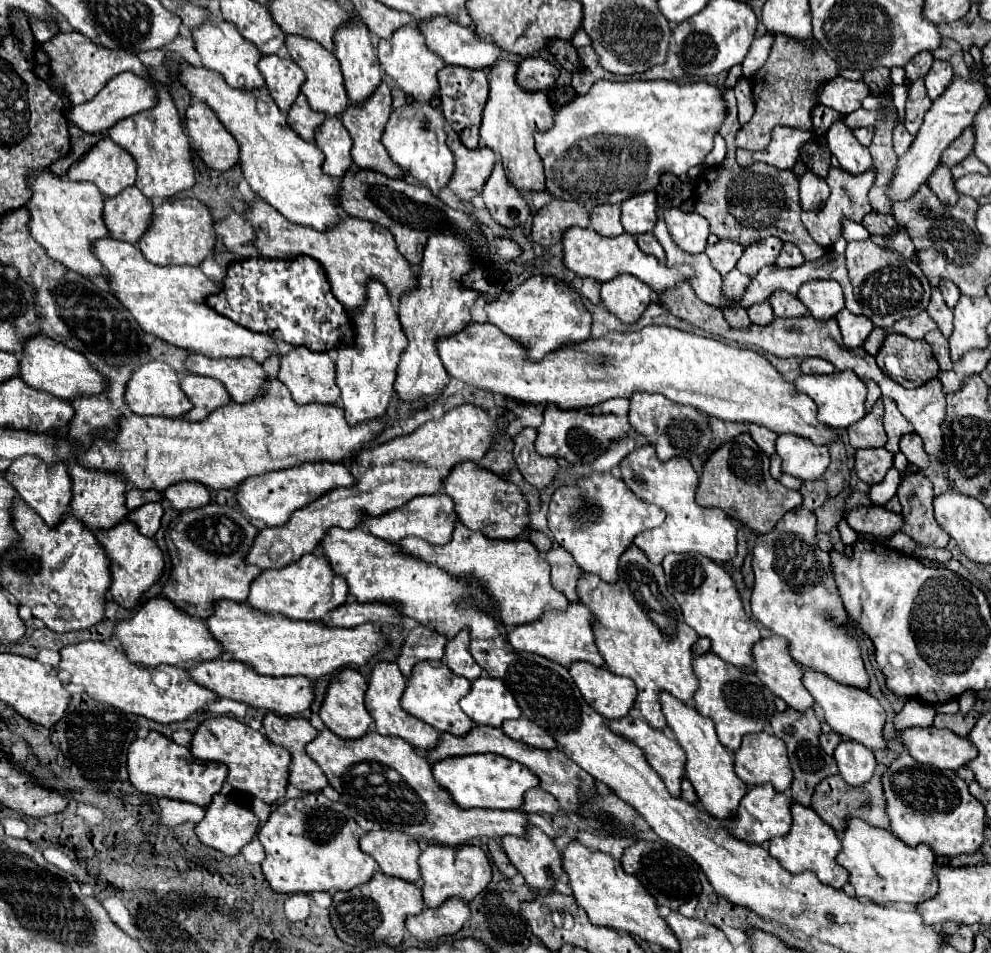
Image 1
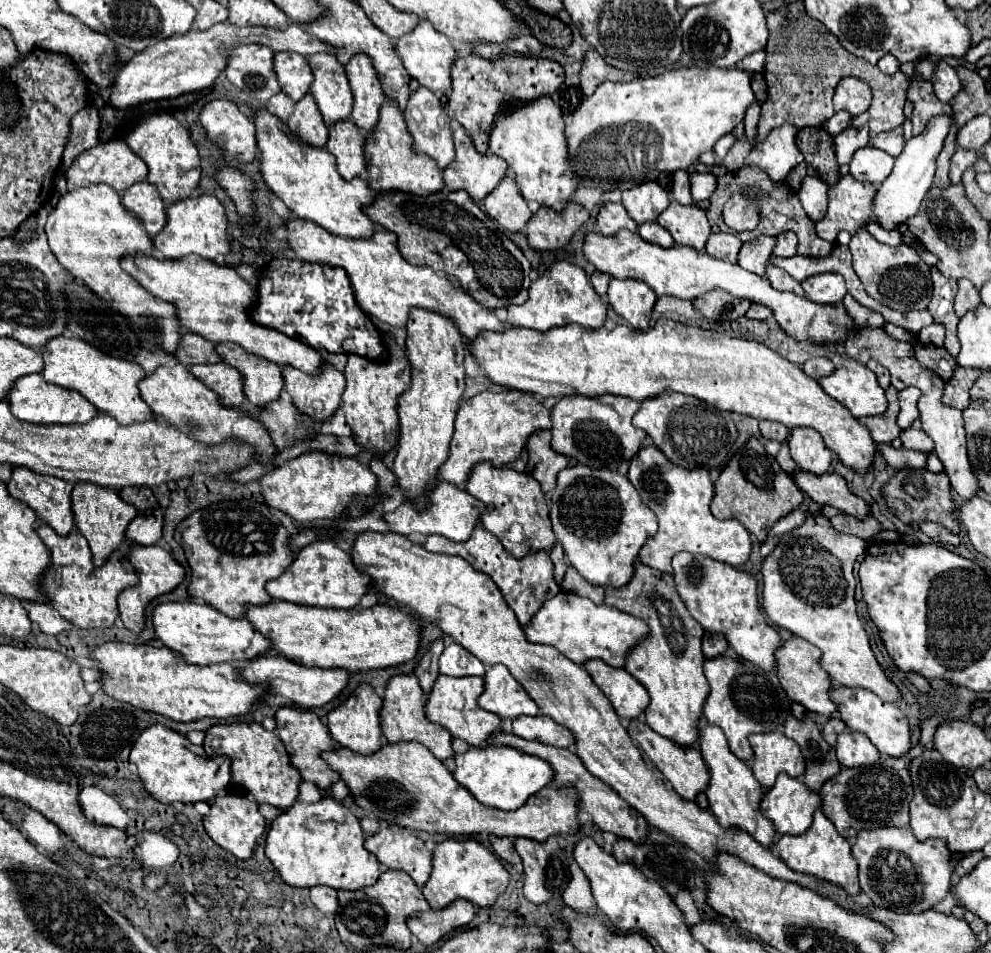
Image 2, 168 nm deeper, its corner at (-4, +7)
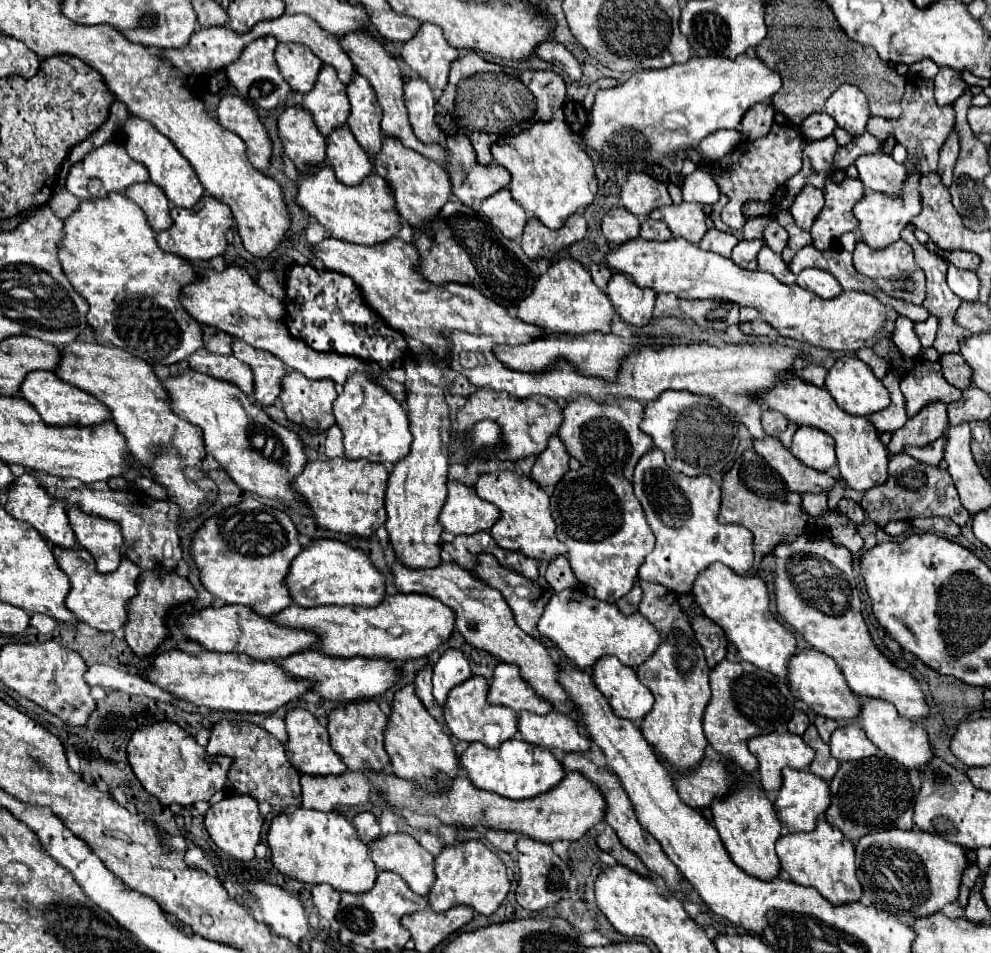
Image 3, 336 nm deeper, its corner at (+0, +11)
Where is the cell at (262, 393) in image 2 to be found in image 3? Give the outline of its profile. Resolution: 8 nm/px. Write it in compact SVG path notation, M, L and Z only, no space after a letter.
M242 339L234 341L234 357L248 363L254 373L254 395L260 405L272 405L282 391L282 377L288 373L286 365L268 351L256 349Z

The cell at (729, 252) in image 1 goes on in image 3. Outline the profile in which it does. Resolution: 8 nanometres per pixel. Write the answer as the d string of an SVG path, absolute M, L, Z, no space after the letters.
M710 229L710 231L706 231L706 235L698 243L698 247L712 251L712 253L718 253L722 257L730 257L736 243L738 243L736 235L724 233L724 231L718 231L718 229Z

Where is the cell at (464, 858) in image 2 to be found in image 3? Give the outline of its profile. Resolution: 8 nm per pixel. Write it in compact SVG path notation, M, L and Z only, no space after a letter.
M466 841L462 845L448 845L436 857L436 883L428 895L428 903L436 913L444 913L456 905L468 905L480 915L492 915L510 891L506 879L506 865L496 853L480 841Z

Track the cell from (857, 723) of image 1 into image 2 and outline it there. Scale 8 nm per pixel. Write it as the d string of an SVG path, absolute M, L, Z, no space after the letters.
M834 685L830 691L830 697L838 705L838 715L846 723L850 731L860 731L864 733L872 745L890 757L900 757L910 749L910 729L908 729L908 719L904 713L894 705L878 699L878 695L866 691L866 689L852 689L844 685Z

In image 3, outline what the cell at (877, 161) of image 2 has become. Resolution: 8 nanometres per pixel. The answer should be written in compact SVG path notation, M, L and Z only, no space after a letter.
M886 153L864 155L856 161L860 181L864 183L866 191L878 191L890 197L902 195L902 185L906 181L906 167L896 163Z

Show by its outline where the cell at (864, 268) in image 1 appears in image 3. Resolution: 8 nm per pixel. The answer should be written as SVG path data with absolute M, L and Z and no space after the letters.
M898 241L892 243L890 247L882 249L882 251L870 251L870 247L866 247L866 243L856 243L854 249L854 265L856 271L874 279L882 291L886 291L888 295L894 295L898 299L910 301L914 305L922 305L924 297L926 297L926 283L924 283L924 271L918 267L918 263L914 261L914 253L912 247L906 241Z

